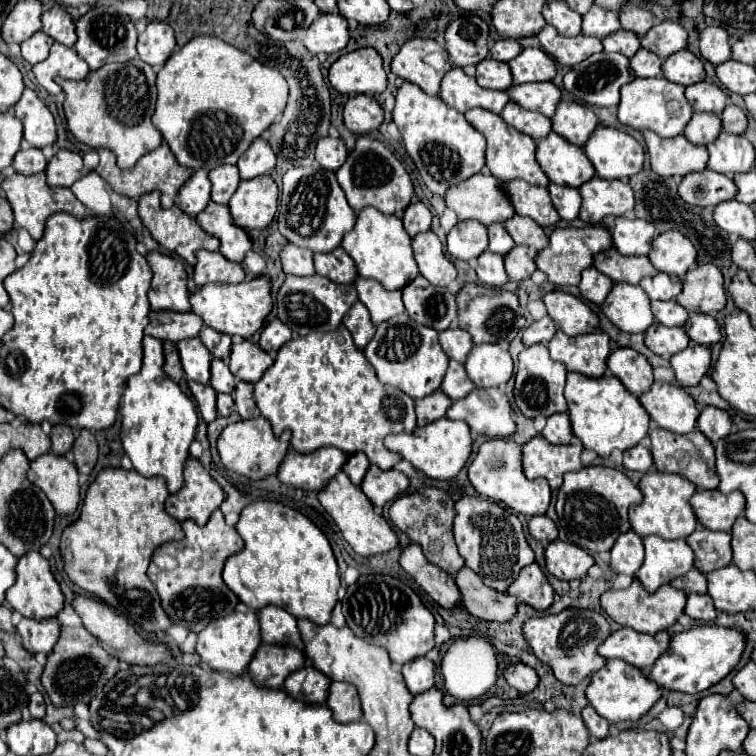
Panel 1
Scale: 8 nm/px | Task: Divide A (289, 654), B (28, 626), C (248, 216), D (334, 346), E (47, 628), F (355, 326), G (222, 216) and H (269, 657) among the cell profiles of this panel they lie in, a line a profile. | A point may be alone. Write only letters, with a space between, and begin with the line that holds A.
A H
B E
C
D
F
G

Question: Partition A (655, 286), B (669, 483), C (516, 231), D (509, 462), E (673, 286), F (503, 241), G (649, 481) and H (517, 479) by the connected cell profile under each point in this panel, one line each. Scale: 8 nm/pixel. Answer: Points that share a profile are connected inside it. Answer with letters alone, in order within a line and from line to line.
A E
B G
C
D H
F

